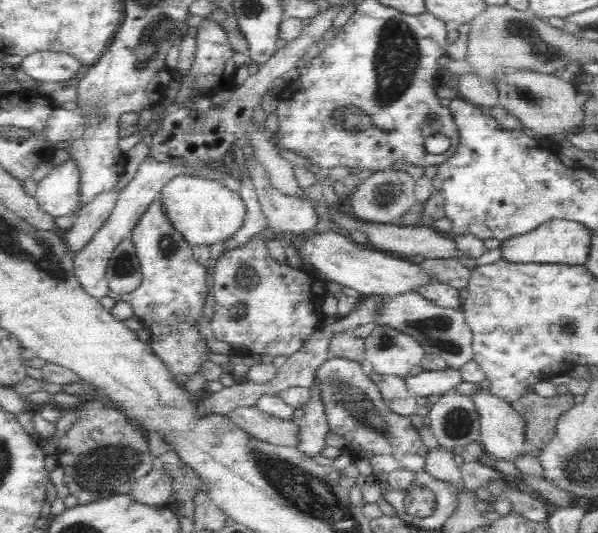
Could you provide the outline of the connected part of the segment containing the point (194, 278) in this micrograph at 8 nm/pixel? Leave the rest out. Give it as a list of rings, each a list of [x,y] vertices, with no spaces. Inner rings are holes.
[[[161,196],[142,213],[130,238],[140,262],[142,281],[121,300],[132,306],[134,316],[150,331],[148,344],[154,356],[164,361],[178,384],[184,385],[188,377],[200,372],[202,363],[208,360],[209,348],[198,332],[198,320],[210,286],[207,281],[210,271],[193,258],[191,245],[174,229]]]

